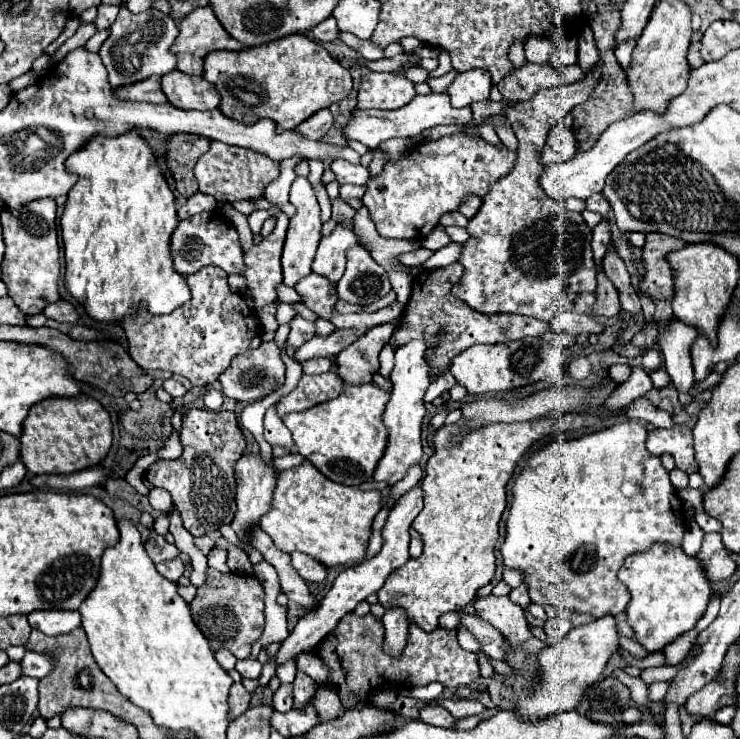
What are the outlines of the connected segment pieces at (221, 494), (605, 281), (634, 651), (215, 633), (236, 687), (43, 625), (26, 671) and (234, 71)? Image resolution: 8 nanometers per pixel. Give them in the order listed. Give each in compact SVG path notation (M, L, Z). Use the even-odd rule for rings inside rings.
M188 409L182 415L180 439L184 445L182 457L174 461L156 461L148 467L146 479L170 493L174 507L180 513L184 529L192 537L202 537L226 523L232 523L236 503L234 465L246 449L244 435L238 427L234 411Z
M598 273L598 289L596 289L596 303L590 309L590 315L594 317L604 317L612 319L620 313L620 301L618 301L618 291L614 289L612 281Z
M619 635L619 645L621 648L627 650L632 655L639 659L643 659L648 655L648 652L632 638Z
M208 569L206 573L206 583L198 587L196 597L188 603L194 623L208 639L212 651L228 649L236 659L246 659L252 643L264 631L264 589L254 575L220 573L216 569Z
M234 683L230 687L230 721L242 715L248 709L248 705L250 705L250 693L240 683Z
M32 611L28 615L28 621L34 629L42 631L44 635L56 637L70 633L72 629L80 627L80 613L78 611Z
M26 651L26 655L20 661L20 667L22 667L22 675L36 677L36 679L46 677L50 673L50 669L52 669L52 665L48 663L48 657L38 655L34 651Z
M290 35L260 47L252 47L250 51L214 51L206 55L204 59L204 77L214 83L218 89L222 101L218 109L236 121L244 121L246 125L256 123L258 119L272 119L278 125L278 131L290 131L302 121L306 121L310 115L314 115L320 109L330 107L336 101L342 101L352 91L352 77L346 67L342 67L336 59L330 57L330 53L308 39L306 35Z

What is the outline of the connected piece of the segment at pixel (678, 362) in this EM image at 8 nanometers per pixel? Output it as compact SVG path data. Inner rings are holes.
M680 319L668 321L668 325L658 333L658 345L666 361L666 371L674 387L688 393L694 385L694 371L690 359L690 347L698 337L696 327L686 327Z

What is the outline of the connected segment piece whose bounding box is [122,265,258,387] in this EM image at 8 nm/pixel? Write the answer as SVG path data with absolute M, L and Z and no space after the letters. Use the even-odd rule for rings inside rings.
M208 265L198 273L188 275L192 299L170 315L152 315L144 307L130 319L126 317L122 329L128 337L130 357L146 371L170 371L184 375L196 387L204 387L218 379L228 369L230 361L250 347L250 339L258 335L258 319L248 307L246 299L232 293L226 281L226 271Z

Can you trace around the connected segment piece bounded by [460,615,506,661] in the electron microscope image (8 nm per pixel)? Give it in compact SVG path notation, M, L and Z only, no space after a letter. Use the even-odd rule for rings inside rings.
M462 615L460 627L466 627L470 633L476 635L486 655L490 655L492 659L502 659L502 661L506 659L506 643L498 633L498 629L494 629L490 623L486 623L476 615Z

